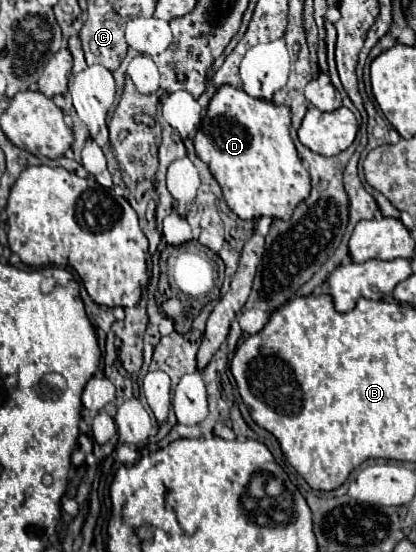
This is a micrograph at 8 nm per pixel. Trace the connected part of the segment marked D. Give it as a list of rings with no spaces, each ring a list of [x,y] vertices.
[[[222,85],[208,105],[208,113],[202,119],[202,125],[194,139],[196,155],[210,167],[212,175],[222,187],[226,205],[240,219],[256,219],[256,217],[272,217],[280,221],[288,221],[298,207],[310,195],[310,175],[304,169],[296,147],[290,137],[290,109],[284,105],[274,105],[264,99],[254,99],[238,87]]]

